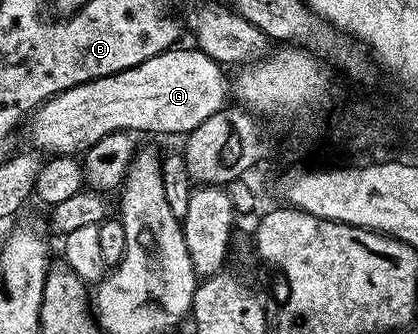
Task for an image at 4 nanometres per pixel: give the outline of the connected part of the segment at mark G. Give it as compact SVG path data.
M173 47L114 75L82 83L58 95L51 97L33 111L26 121L28 137L33 150L44 155L80 155L90 148L98 139L111 133L131 131L140 133L180 133L186 135L194 131L200 123L206 123L219 109L225 108L227 97L230 97L230 81L224 78L225 70L212 57L207 57L201 49Z

